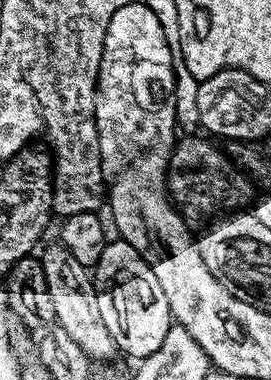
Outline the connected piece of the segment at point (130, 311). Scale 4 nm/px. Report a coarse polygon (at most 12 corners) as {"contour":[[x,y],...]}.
{"contour":[[128,241],[93,269],[97,307],[120,354],[153,355],[169,299]]}

